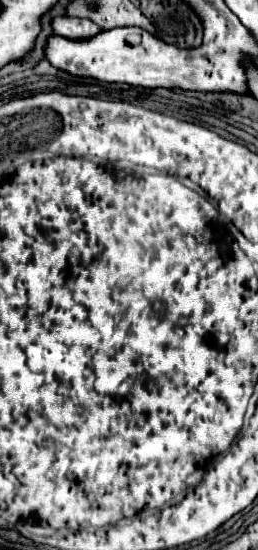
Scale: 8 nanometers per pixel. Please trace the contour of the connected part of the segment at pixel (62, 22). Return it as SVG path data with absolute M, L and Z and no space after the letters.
M57 17L57 19L53 19L53 29L61 37L77 39L77 41L91 39L91 37L95 37L95 35L99 35L103 31L93 21L77 19L77 17Z

